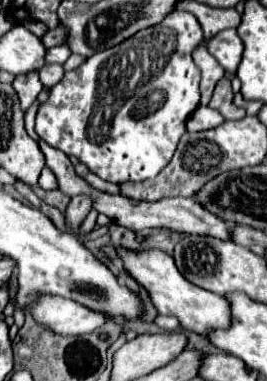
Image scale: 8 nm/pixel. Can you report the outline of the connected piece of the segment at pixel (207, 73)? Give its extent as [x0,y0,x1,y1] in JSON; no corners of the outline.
[193,44,225,104]

